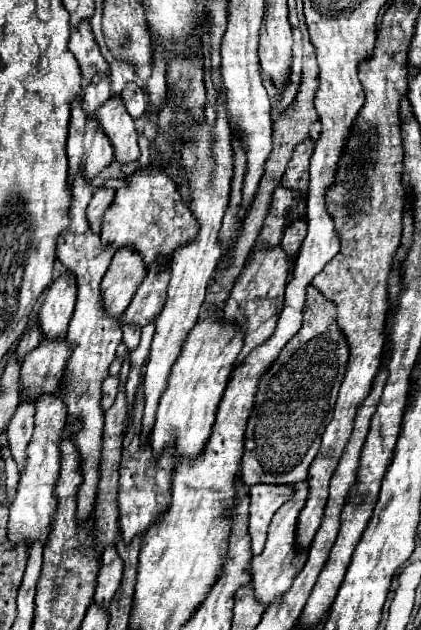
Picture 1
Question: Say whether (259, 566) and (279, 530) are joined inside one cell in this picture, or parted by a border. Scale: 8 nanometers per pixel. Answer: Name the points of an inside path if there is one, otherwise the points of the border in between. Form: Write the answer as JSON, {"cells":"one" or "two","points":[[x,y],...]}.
{"cells":"one","points":[[271,548]]}

